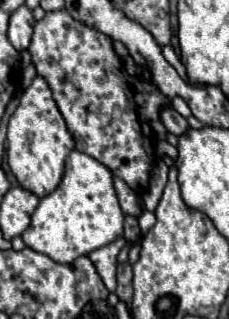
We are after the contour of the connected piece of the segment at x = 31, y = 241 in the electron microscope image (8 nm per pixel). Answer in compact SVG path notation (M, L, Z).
M72 151L66 159L60 185L40 199L40 205L32 213L32 229L22 233L22 241L56 263L72 263L80 255L88 255L90 251L122 237L122 223L124 213L112 187L110 169L86 153Z

